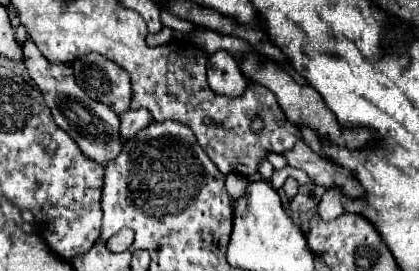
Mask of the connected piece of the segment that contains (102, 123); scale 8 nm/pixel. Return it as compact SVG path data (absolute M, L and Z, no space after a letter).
M27 40L21 48L25 54L25 66L27 66L33 82L39 86L39 90L45 98L45 104L51 108L55 124L59 128L63 128L75 140L79 150L89 160L93 160L101 166L115 160L115 156L119 156L119 150L123 150L123 142L125 142L125 138L119 134L119 116L109 106L103 106L101 102L95 102L93 98L89 98L85 94L85 90L81 90L77 86L69 64L49 62L31 40Z

